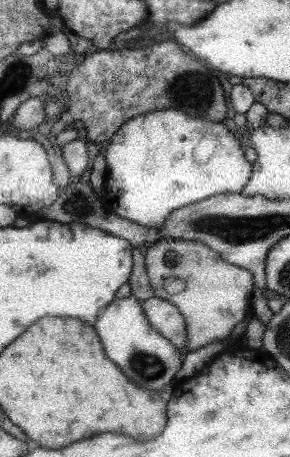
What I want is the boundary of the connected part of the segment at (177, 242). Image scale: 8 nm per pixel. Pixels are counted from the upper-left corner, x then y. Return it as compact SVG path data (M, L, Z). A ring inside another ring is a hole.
M159 239L144 251L147 279L154 297L166 300L181 313L185 322L185 353L210 342L223 342L245 319L251 294L251 274L232 266L206 244L181 239Z

